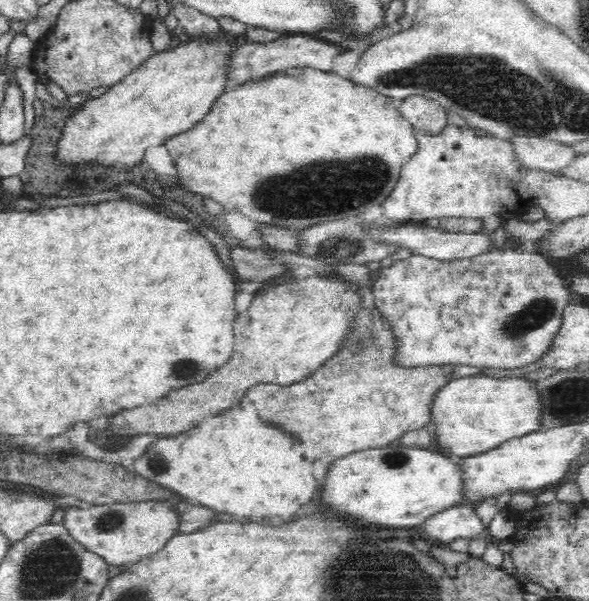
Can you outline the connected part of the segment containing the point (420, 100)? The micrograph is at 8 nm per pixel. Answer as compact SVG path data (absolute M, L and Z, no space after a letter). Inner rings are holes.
M411 95L401 101L397 110L418 131L438 133L447 126L447 112L436 100Z

